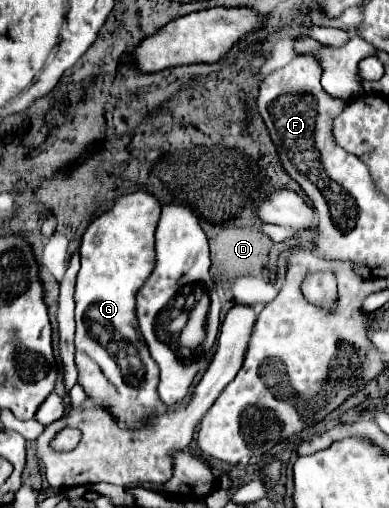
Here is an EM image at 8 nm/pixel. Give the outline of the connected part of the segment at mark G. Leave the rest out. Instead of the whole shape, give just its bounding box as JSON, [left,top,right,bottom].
[75,190,165,426]

